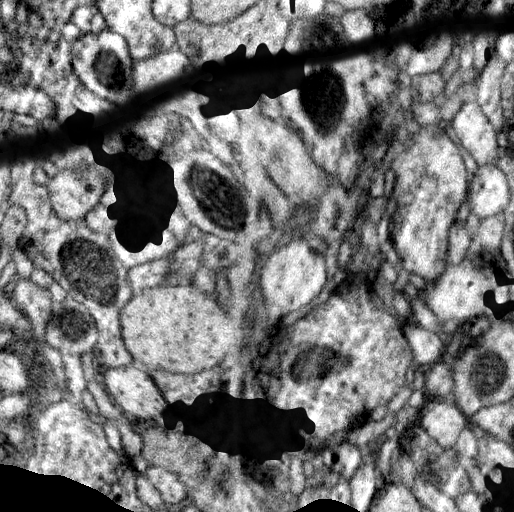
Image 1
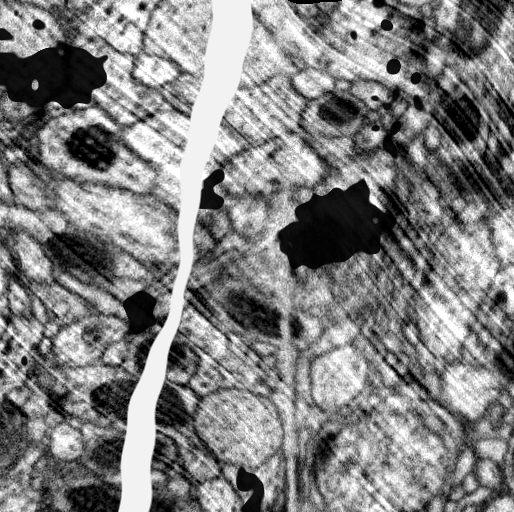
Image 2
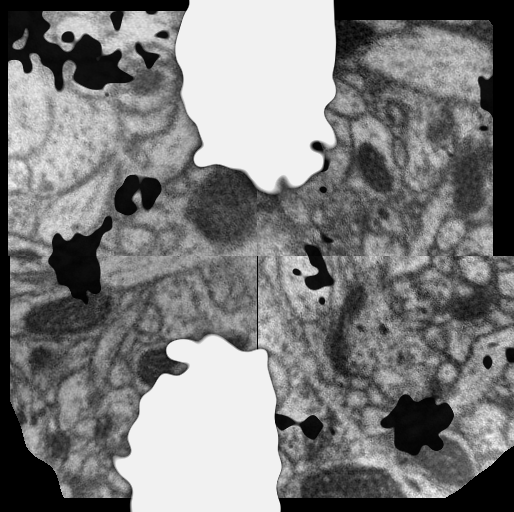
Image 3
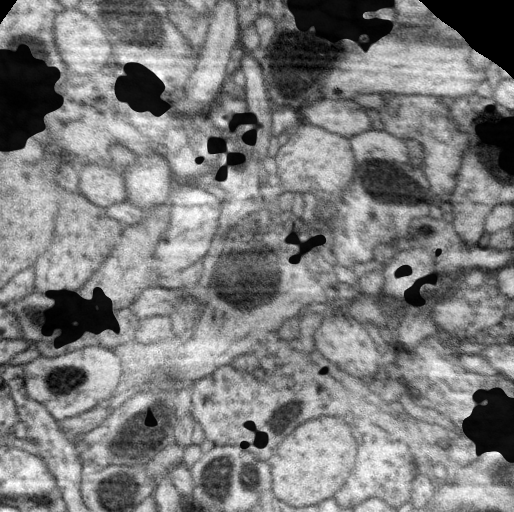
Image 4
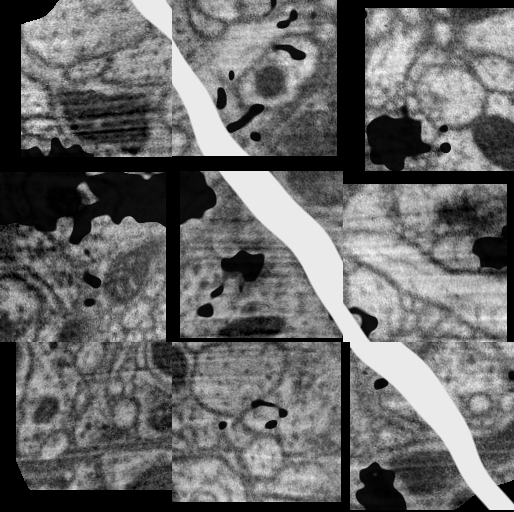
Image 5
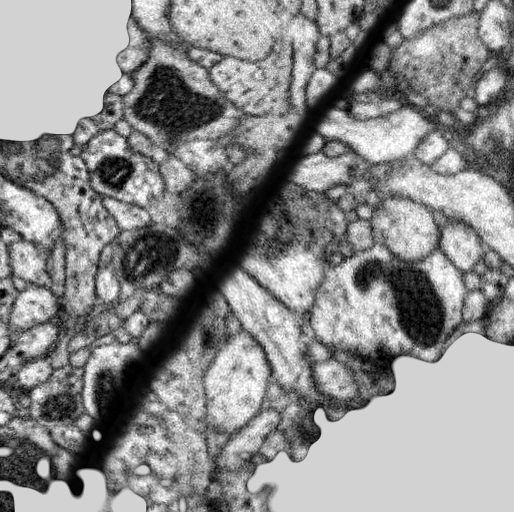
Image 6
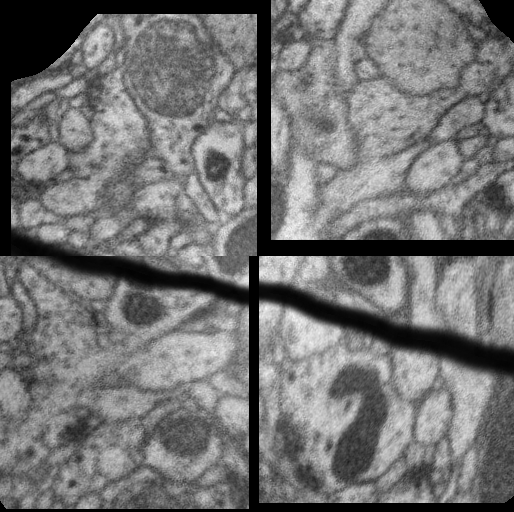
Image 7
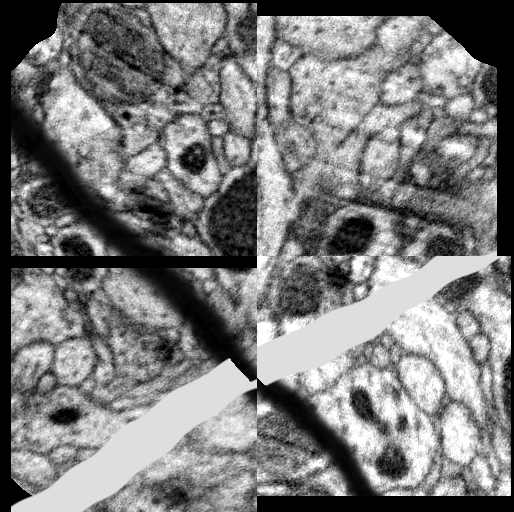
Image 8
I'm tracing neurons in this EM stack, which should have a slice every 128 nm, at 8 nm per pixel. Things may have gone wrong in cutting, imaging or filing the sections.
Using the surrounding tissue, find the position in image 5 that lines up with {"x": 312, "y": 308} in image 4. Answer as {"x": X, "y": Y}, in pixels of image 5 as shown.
{"x": 358, "y": 239}

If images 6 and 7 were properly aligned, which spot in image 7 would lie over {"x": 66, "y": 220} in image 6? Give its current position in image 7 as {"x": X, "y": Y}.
{"x": 147, "y": 143}

